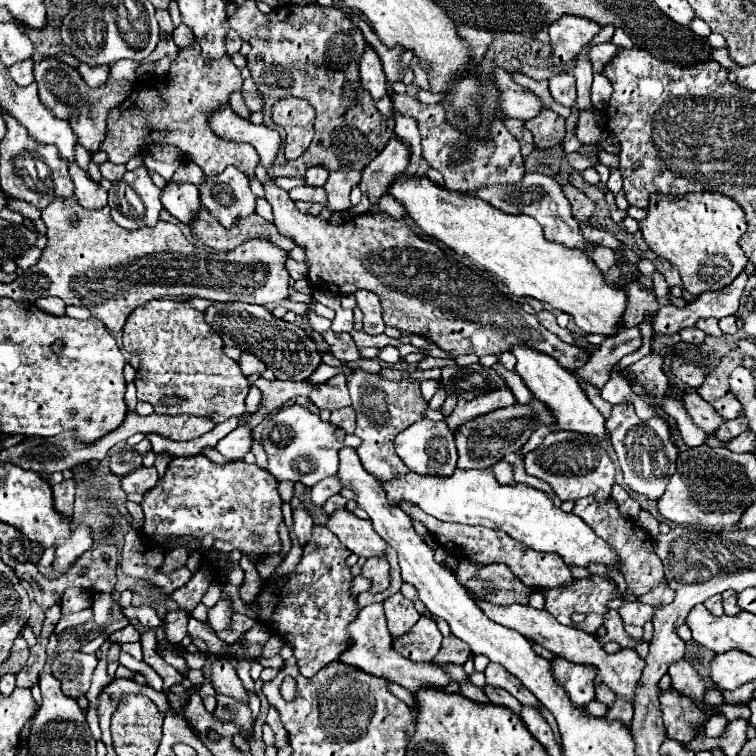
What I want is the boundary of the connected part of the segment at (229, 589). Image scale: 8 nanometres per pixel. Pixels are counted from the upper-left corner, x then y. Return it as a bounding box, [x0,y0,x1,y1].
[216,526,358,678]

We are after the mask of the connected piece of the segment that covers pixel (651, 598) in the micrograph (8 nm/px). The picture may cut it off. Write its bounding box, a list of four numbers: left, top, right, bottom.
[638,584,674,608]

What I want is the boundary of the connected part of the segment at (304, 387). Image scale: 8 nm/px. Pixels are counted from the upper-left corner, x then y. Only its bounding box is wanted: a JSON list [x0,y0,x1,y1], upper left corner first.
[248,376,318,428]

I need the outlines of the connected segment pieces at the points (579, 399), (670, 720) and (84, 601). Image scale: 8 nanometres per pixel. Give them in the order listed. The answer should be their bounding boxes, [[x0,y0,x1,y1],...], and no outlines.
[[512,346,606,438],[660,690,706,744],[60,588,92,616]]

